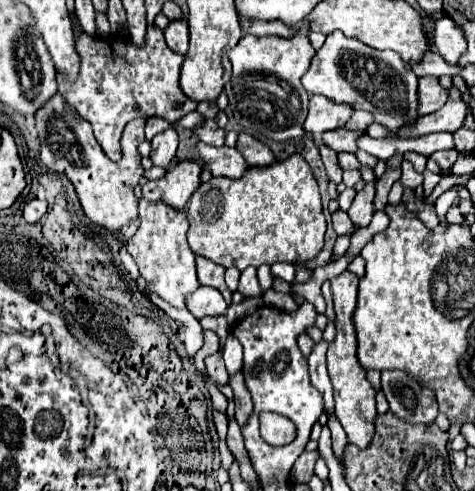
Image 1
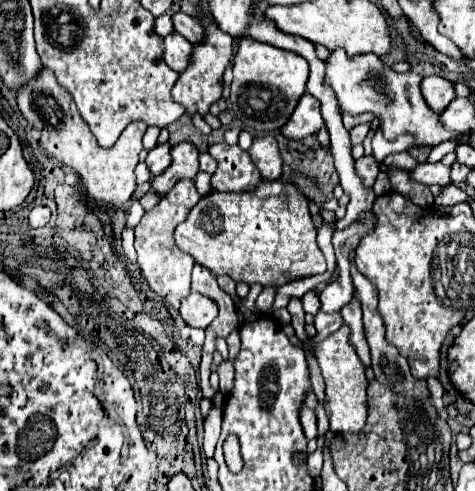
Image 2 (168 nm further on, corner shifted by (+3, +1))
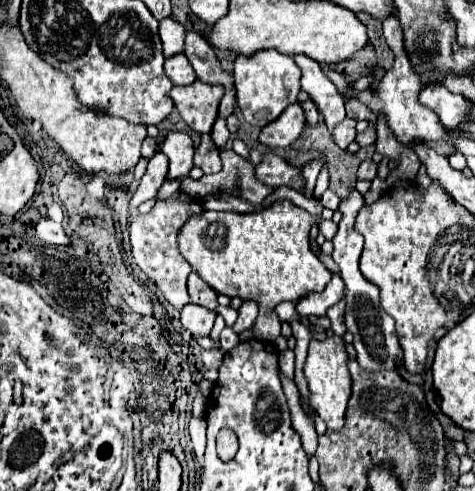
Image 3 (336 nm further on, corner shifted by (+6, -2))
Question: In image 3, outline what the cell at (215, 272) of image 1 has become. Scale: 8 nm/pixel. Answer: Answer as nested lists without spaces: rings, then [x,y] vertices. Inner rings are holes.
[[[193,271],[189,275],[189,281],[187,281],[187,287],[189,287],[189,297],[191,297],[191,303],[197,303],[197,305],[203,305],[211,311],[215,311],[215,307],[219,305],[217,303],[217,293]]]

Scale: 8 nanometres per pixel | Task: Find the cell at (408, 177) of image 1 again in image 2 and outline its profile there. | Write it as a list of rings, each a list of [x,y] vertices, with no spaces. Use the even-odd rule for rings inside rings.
[[[440,162],[436,164],[418,164],[412,170],[412,180],[424,184],[424,186],[432,186],[432,184],[450,184],[450,168],[442,166]]]

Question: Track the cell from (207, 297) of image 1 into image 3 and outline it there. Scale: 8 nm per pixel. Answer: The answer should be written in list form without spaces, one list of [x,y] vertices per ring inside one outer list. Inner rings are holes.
[[[189,303],[181,311],[181,325],[187,331],[191,331],[195,337],[207,337],[213,329],[215,317],[217,317],[215,311],[209,311],[205,307],[197,307],[197,305]]]

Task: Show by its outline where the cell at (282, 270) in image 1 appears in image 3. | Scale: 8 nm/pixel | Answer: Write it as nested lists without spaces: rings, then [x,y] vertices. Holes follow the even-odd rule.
[[[245,301],[245,303],[241,305],[239,317],[237,317],[237,325],[241,325],[241,327],[233,327],[233,331],[235,331],[237,335],[241,335],[245,329],[249,329],[249,327],[253,325],[255,317],[257,317],[257,303]]]

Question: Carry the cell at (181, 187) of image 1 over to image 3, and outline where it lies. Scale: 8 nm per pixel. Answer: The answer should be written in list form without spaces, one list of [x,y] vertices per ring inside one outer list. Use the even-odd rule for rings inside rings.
[[[171,131],[163,143],[161,151],[169,159],[169,175],[167,179],[179,179],[185,177],[193,167],[193,139],[187,133]]]

